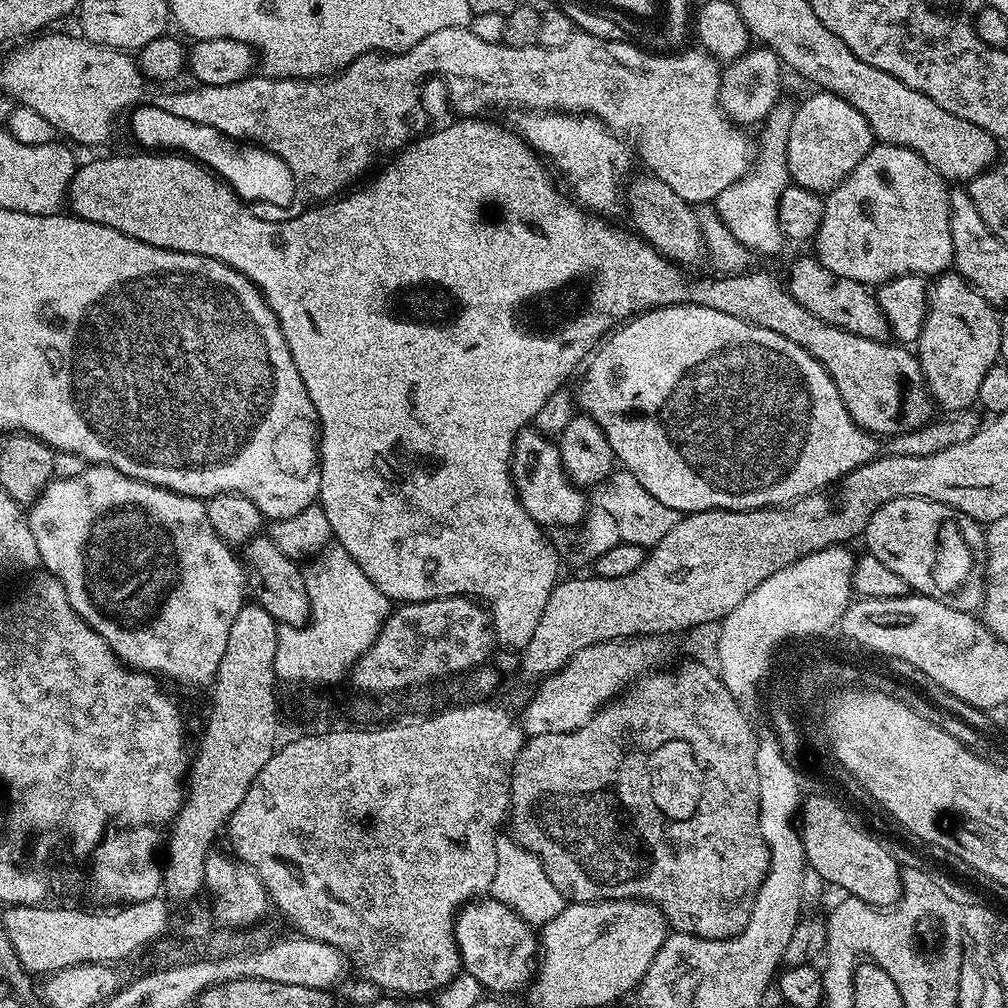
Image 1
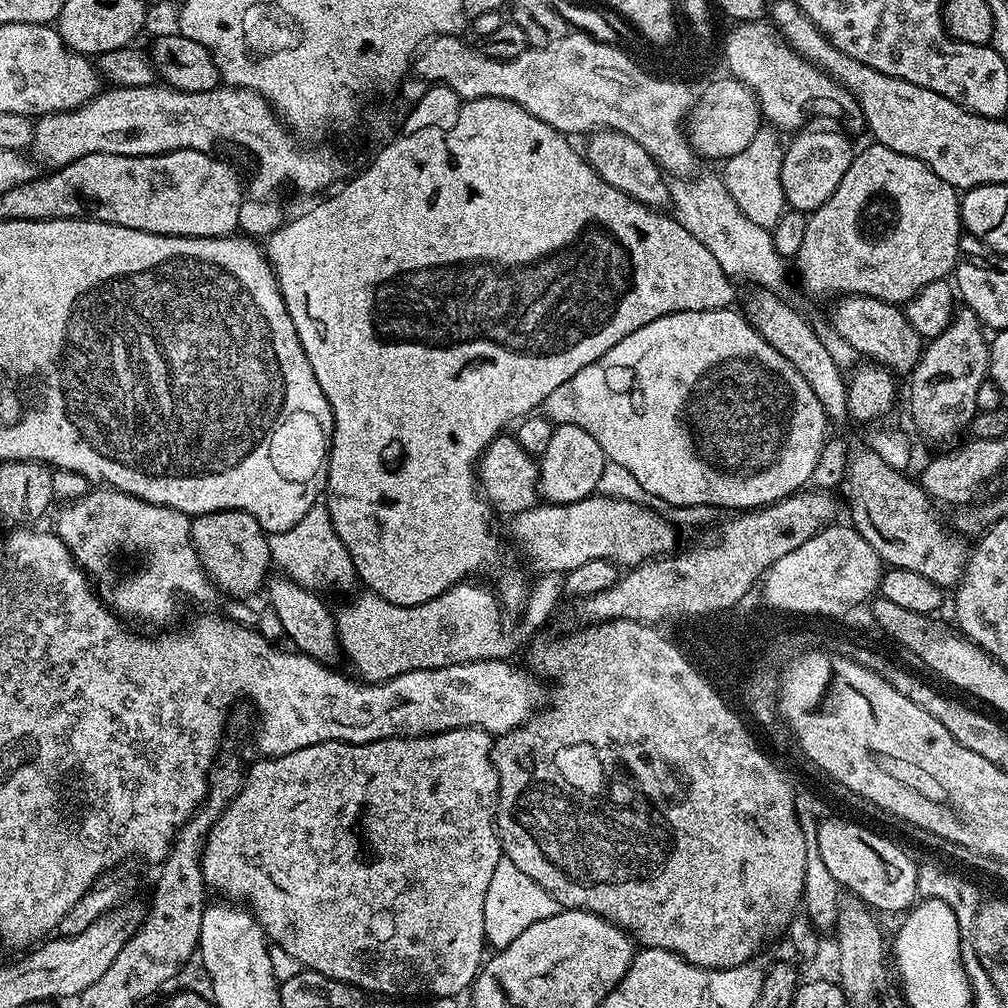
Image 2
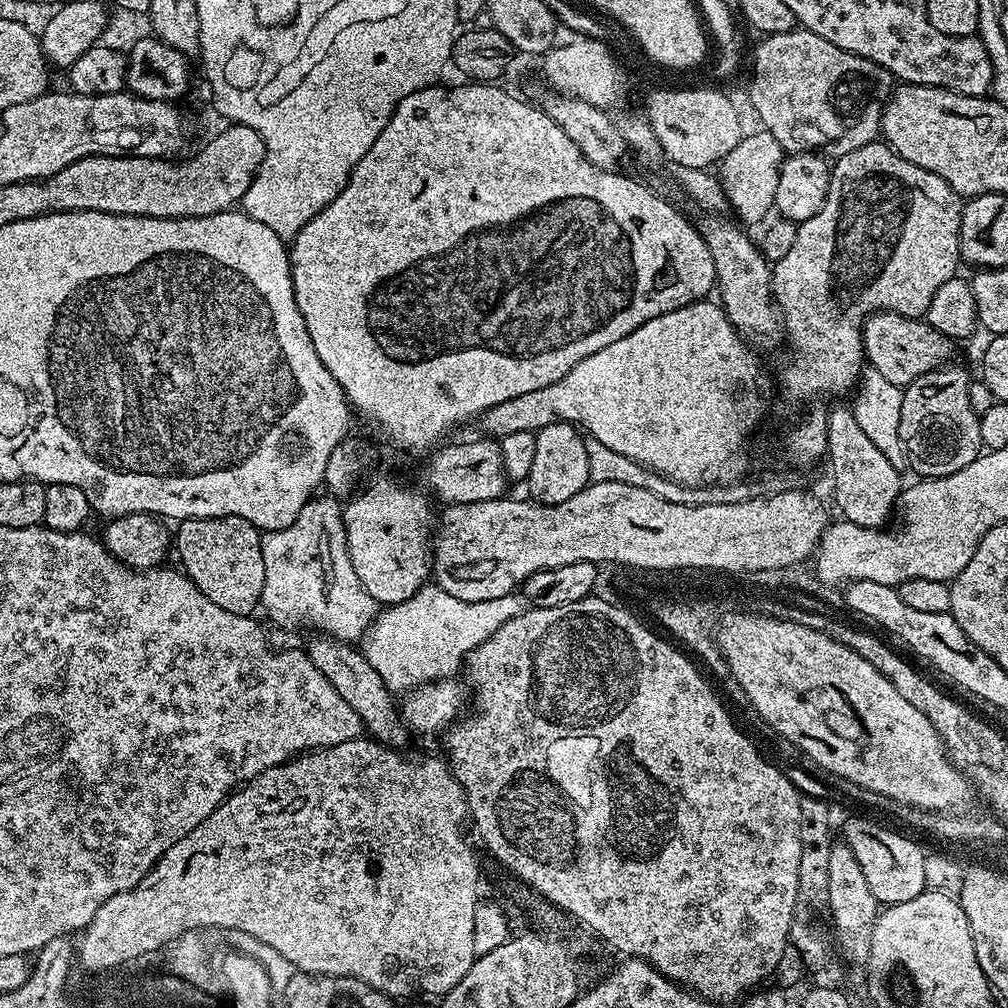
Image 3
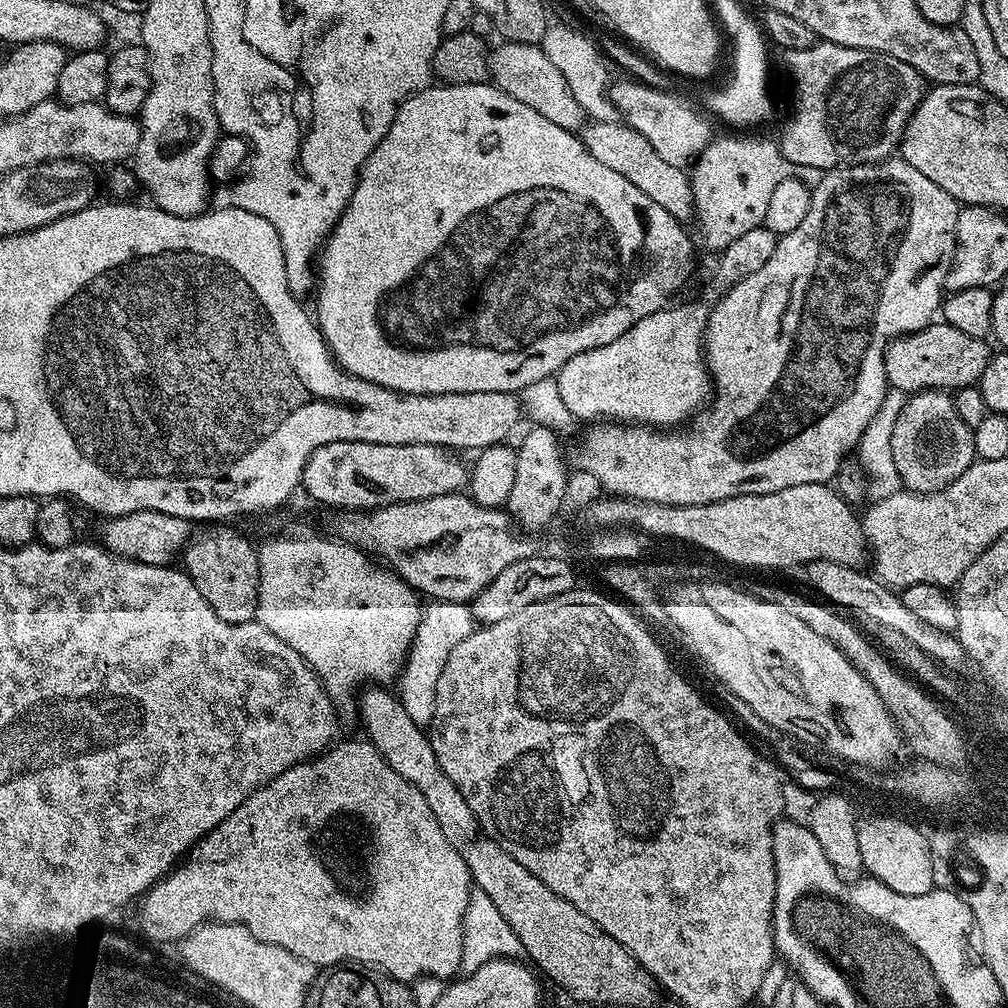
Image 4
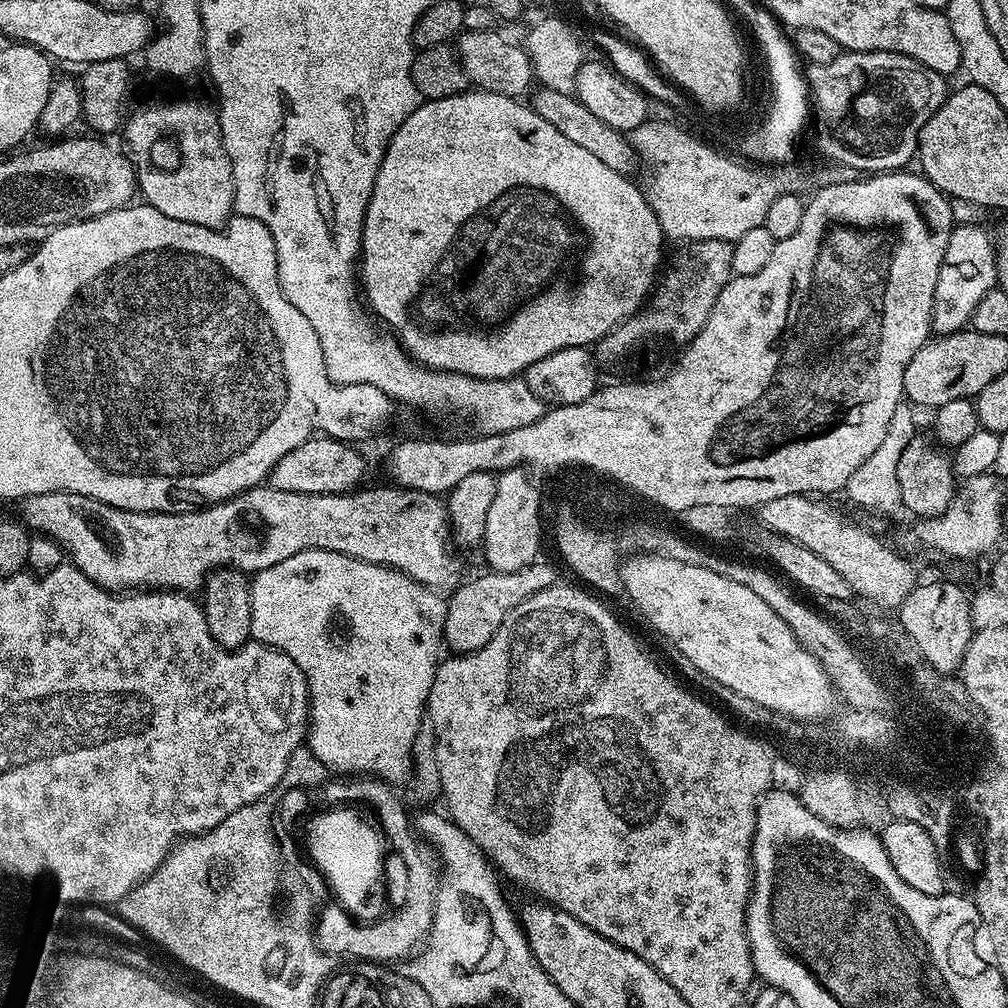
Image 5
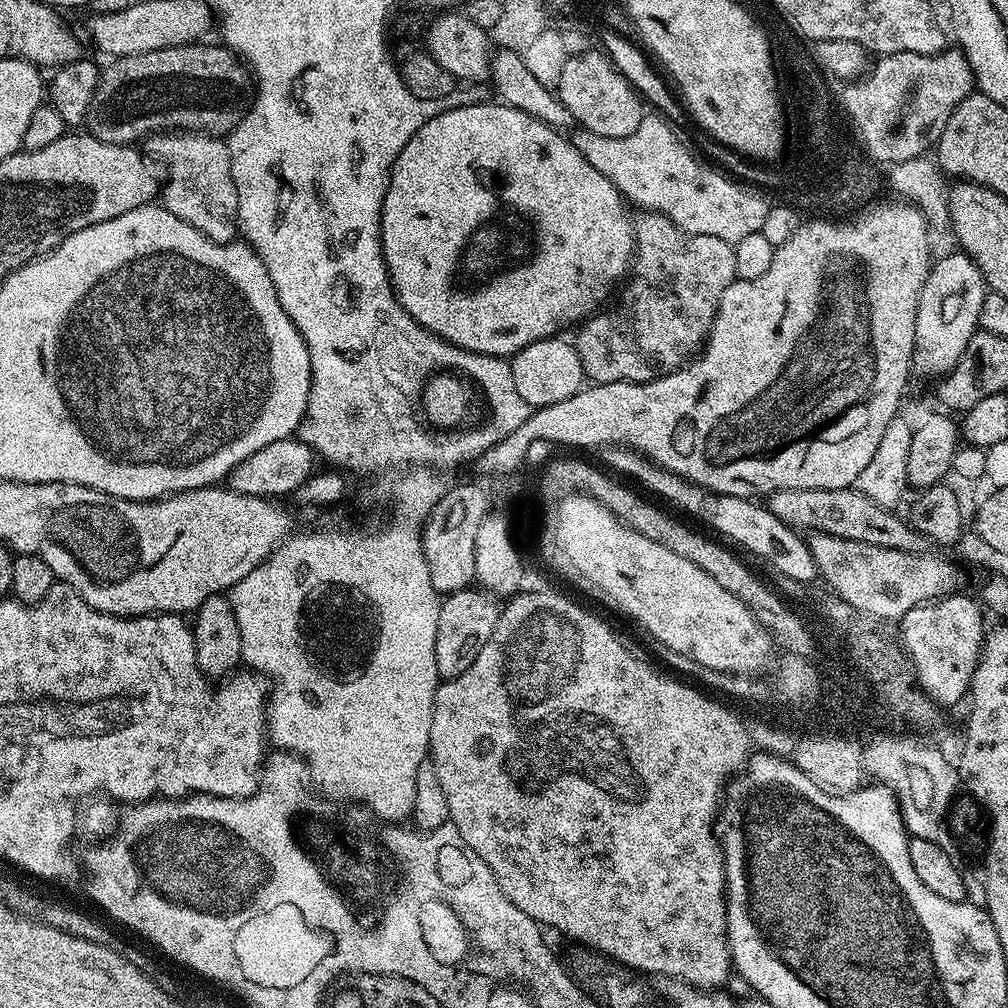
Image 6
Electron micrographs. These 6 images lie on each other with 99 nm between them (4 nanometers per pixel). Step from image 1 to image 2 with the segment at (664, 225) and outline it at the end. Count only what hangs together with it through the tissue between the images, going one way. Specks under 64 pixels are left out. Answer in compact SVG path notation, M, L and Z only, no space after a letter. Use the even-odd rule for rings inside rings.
M596 130L589 136L592 137L589 138L588 145L582 148L583 155L588 165L602 179L610 182L614 190L622 190L622 194L642 202L648 208L660 210L665 207L663 204L669 203L669 181L662 173L656 159L646 150L642 150L642 146L634 142L634 138L626 138L626 134L607 130Z

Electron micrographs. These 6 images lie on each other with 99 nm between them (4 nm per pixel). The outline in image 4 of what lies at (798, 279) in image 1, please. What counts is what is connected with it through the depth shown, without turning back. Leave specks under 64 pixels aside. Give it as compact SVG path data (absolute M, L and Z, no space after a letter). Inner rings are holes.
M933 322L889 344L885 352L889 385L905 394L973 387L988 365L988 343L987 339L979 340L970 334L962 334L962 330L954 330L954 326L949 324Z

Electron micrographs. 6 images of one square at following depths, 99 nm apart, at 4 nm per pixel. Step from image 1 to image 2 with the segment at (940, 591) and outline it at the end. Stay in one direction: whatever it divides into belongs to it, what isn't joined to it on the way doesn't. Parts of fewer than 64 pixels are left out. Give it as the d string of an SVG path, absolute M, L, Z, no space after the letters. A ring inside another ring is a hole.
M863 450L849 459L848 465L845 468L844 479L842 483L842 491L844 490L844 496L848 499L848 508L852 511L852 520L850 519L851 527L858 530L858 534L862 534L862 538L866 538L866 542L870 542L870 546L874 546L874 550L879 554L881 560L884 561L885 565L893 568L901 568L902 570L914 570L914 574L922 574L922 578L930 578L930 582L934 582L942 589L952 590L955 589L956 585L959 584L960 579L964 577L964 570L968 566L968 558L970 555L969 545L964 545L964 540L956 532L951 532L950 529L944 525L944 520L935 512L933 501L926 495L924 489L920 487L919 483L915 479L907 480L907 475L903 471L898 469L892 469L878 456L878 454Z

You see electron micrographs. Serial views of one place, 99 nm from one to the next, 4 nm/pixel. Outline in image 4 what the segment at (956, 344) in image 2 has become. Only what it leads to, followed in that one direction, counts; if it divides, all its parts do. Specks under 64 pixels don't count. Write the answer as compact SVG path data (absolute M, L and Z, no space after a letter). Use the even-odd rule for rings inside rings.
M944 390L918 392L905 399L902 414L898 414L898 422L894 422L894 438L890 446L894 449L894 466L898 469L900 483L910 492L942 492L978 459L973 428L962 422L955 399Z

